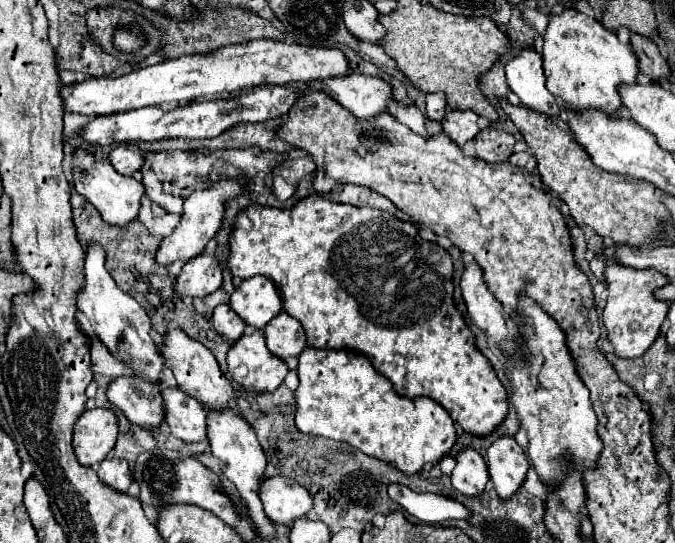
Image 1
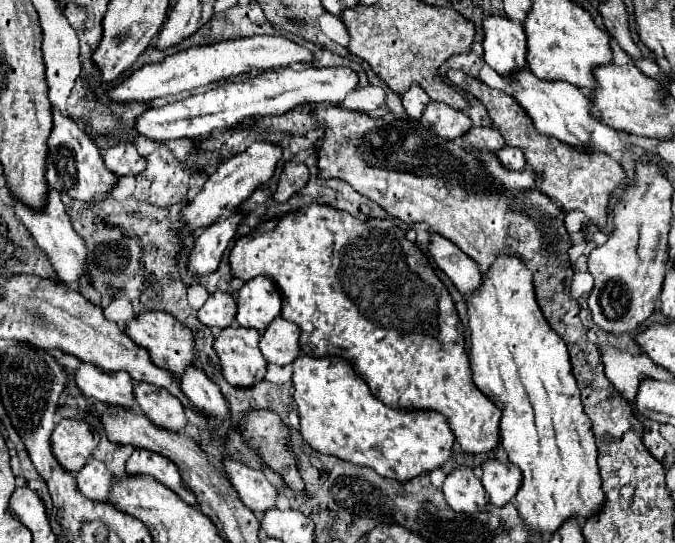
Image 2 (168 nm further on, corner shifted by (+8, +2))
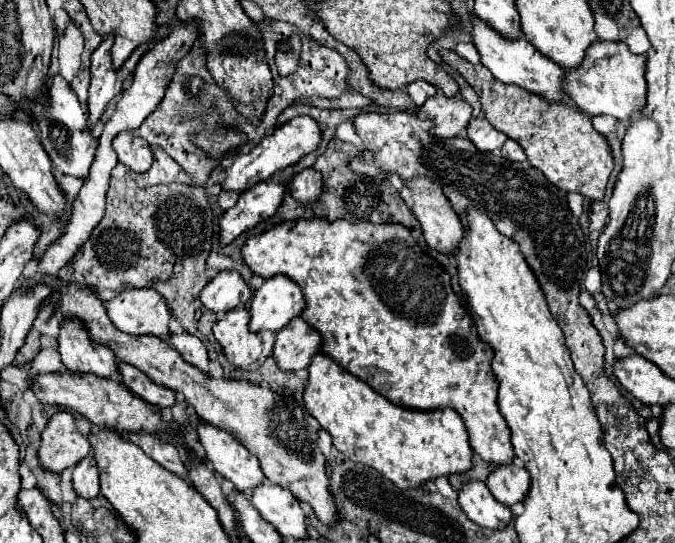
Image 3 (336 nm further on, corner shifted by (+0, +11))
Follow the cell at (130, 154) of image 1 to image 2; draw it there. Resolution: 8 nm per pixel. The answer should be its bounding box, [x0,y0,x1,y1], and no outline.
[105,143,145,175]

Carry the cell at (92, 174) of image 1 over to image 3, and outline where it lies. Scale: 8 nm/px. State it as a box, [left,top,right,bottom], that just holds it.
[29,74,97,178]

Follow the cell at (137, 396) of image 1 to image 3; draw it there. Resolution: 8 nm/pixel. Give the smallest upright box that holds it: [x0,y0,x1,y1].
[59,318,117,378]

